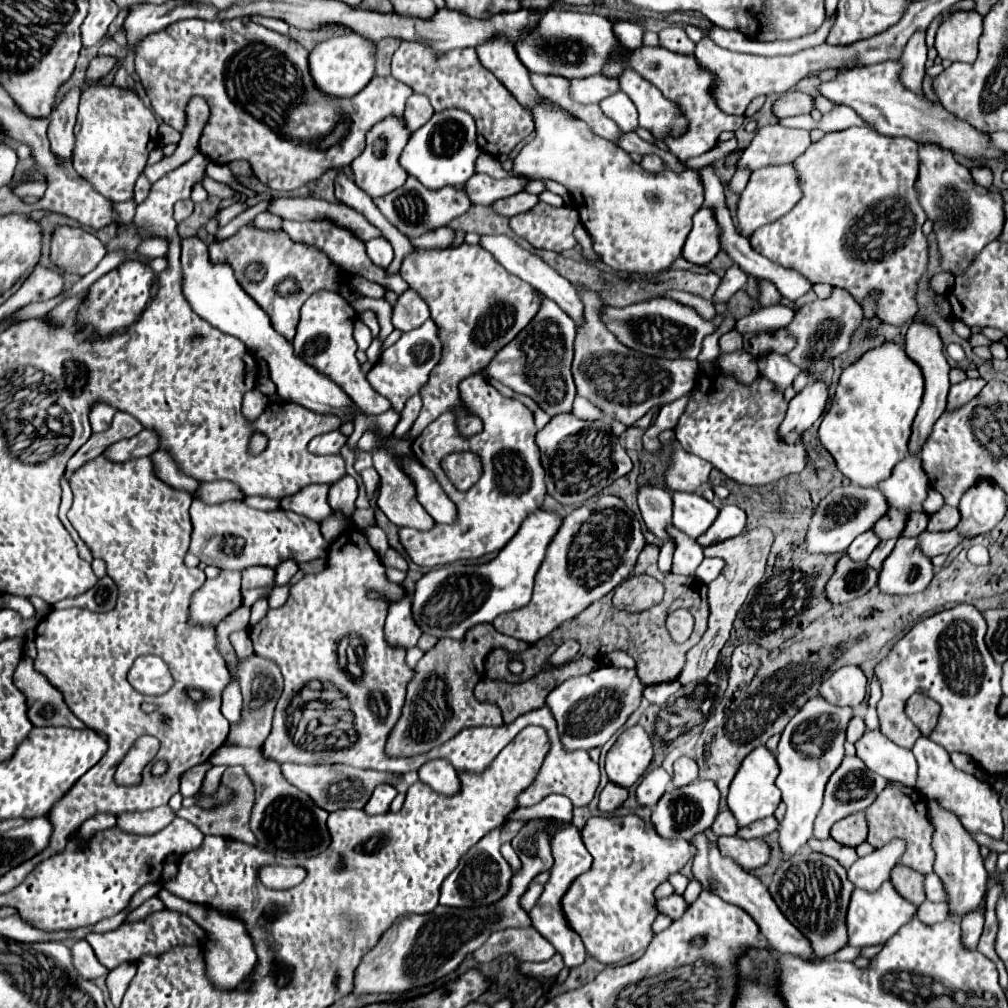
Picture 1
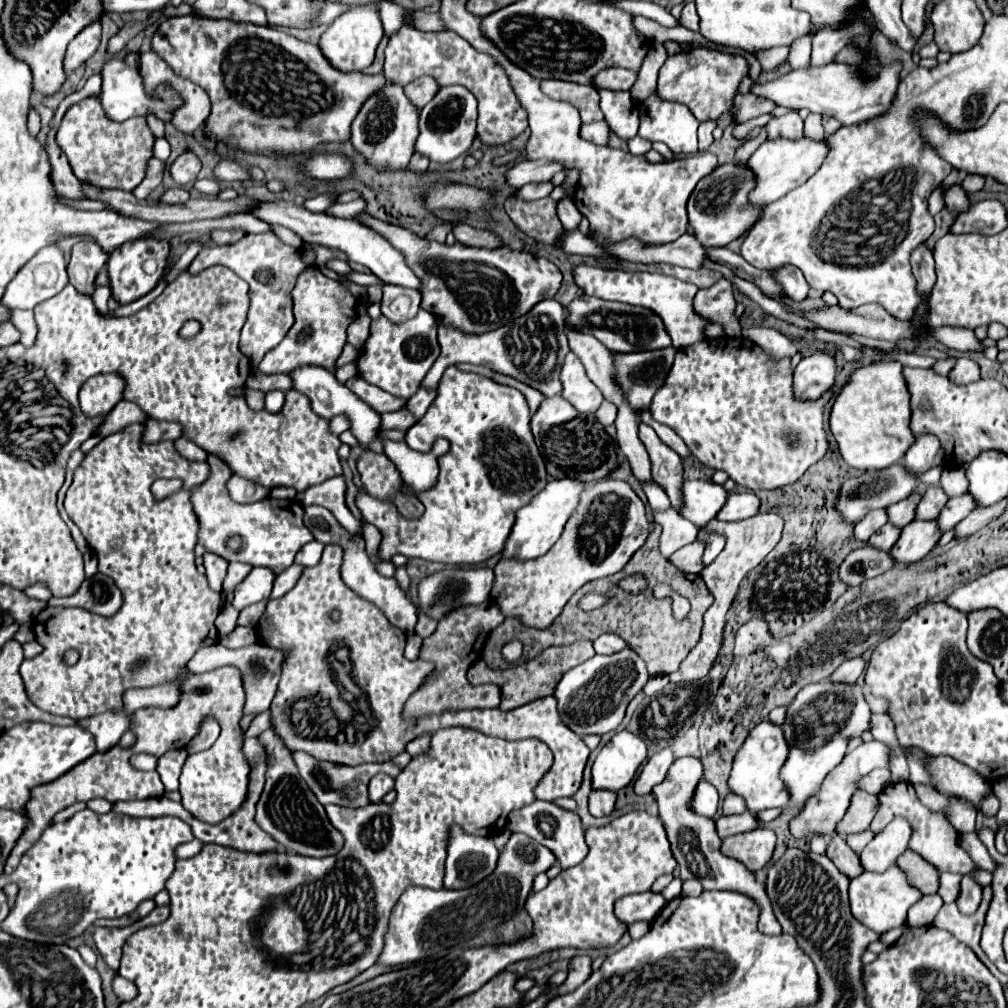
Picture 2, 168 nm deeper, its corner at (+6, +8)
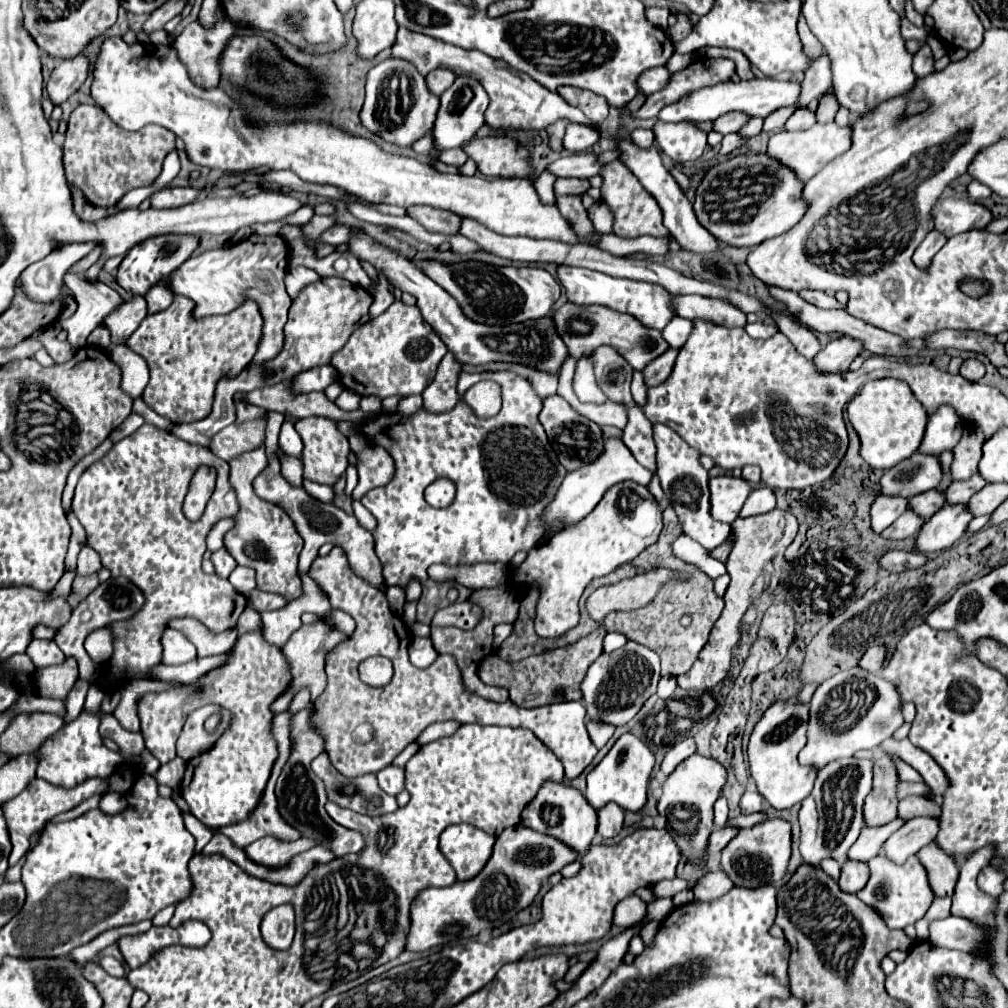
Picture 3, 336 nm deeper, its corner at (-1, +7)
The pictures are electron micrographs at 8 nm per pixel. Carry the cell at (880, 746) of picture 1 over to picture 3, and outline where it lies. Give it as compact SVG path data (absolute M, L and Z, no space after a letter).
M843 758L827 764L817 772L815 788L803 800L799 810L799 850L807 864L819 866L823 858L843 860L863 828L863 800L871 790L873 760L871 758Z

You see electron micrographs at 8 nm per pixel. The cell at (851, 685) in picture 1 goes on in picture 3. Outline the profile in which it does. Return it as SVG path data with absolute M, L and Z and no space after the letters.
M869 646L863 658L859 660L859 668L867 672L879 672L885 660L885 646Z

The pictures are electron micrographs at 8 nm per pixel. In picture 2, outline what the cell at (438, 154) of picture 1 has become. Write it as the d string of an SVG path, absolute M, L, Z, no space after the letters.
M460 85L440 87L434 99L420 111L420 135L416 139L416 151L430 157L430 161L450 163L470 149L472 139L476 137L476 117L476 99L468 89Z

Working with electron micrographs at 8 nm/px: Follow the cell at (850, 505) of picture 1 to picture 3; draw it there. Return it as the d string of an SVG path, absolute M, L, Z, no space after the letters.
M915 452L911 458L885 470L881 478L881 494L913 498L921 492L937 488L941 482L941 466L935 456Z

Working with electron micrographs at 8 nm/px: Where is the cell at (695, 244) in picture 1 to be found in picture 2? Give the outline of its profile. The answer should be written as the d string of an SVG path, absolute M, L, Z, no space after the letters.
M724 163L718 165L704 181L698 181L692 197L688 199L688 221L696 231L696 239L704 247L724 247L738 237L746 235L756 221L760 221L762 207L748 201L748 193L756 187L752 173L746 163Z

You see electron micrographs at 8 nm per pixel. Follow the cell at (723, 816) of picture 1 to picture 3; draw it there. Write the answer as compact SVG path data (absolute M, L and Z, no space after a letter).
M745 790L745 794L741 796L741 802L739 802L739 808L741 808L741 814L761 812L765 808L763 806L763 796L759 796L755 790Z

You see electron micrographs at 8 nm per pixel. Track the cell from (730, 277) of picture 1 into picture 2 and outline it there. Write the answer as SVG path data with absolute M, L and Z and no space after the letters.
M720 279L716 285L708 289L698 289L694 297L694 309L706 321L718 323L728 337L742 337L738 317L734 315L736 299L730 281Z

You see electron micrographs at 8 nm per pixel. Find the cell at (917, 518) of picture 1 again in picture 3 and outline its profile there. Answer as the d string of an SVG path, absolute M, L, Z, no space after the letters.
M979 474L967 482L951 482L951 486L945 490L945 502L947 504L965 504L977 490L981 490L987 482Z

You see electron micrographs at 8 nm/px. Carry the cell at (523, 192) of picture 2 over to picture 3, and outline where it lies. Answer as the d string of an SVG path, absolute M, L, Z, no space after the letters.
M557 178L553 184L553 192L559 196L569 196L569 194L583 194L589 188L587 180L579 178Z

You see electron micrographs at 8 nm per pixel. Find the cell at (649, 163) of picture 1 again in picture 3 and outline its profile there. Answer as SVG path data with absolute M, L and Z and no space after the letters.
M635 130L635 132L631 132L631 140L639 148L651 148L655 142L651 130Z

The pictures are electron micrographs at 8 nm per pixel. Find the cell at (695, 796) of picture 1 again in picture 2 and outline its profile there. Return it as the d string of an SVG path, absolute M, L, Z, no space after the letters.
M700 781L700 785L696 787L694 799L692 799L692 809L698 815L704 817L714 817L718 811L718 791L714 789L714 785L710 785L708 781Z

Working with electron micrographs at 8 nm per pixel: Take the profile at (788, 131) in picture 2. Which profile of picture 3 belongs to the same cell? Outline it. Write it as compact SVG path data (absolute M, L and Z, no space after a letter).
M799 108L789 116L789 120L785 124L785 130L807 130L813 124L815 124L815 114L807 108Z

